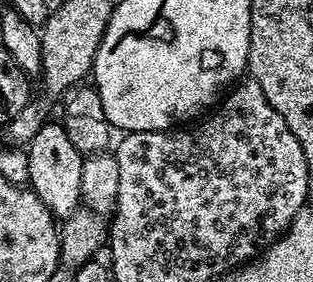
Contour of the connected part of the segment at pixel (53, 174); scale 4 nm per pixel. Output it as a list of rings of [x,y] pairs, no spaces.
[[[49,121],[29,141],[26,156],[30,190],[38,194],[40,201],[44,201],[55,220],[67,219],[80,206],[80,169],[84,155],[72,145],[61,122]]]

